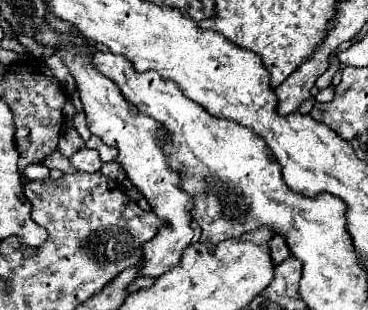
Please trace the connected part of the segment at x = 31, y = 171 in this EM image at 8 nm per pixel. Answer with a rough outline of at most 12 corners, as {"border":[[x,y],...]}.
{"border":[[35,162],[23,170],[29,180],[47,178],[49,168],[41,162]]}

